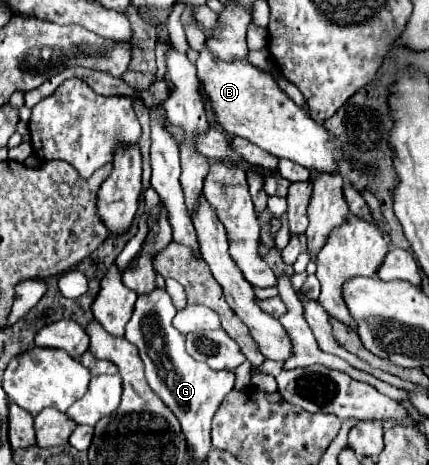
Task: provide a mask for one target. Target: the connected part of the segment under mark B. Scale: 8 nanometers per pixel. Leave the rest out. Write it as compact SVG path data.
M205 46L201 52L199 52L199 58L197 58L197 78L203 86L203 92L209 100L209 106L211 106L211 112L215 116L215 122L231 136L239 136L239 138L245 138L249 140L251 144L259 146L261 150L273 154L275 158L289 158L309 170L319 170L319 172L327 172L327 174L333 174L333 172L339 172L337 170L337 164L335 164L335 158L339 156L345 156L349 158L347 154L343 152L337 152L333 148L333 142L331 142L331 134L321 126L317 124L303 108L299 108L275 82L275 78L269 74L269 72L263 72L259 68L255 68L253 64L249 64L247 60L241 60L241 58L235 58L235 60L219 60L215 58L209 48Z

